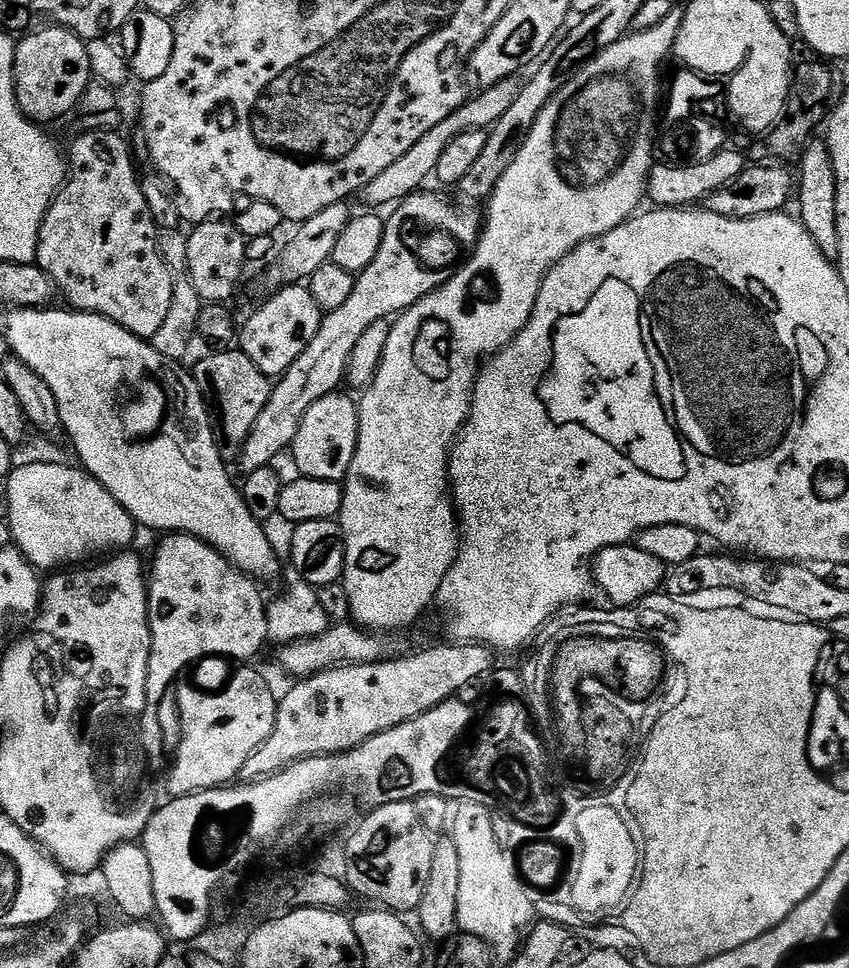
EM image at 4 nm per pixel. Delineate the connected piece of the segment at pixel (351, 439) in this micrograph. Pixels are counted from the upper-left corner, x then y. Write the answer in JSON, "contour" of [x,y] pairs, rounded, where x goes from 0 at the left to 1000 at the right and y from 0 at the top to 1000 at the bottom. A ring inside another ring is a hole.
{"contour":[[[392,407],[370,415],[353,437],[351,448],[342,464],[342,472],[349,478],[355,493],[364,496],[404,497],[419,468],[424,427],[418,412]]]}

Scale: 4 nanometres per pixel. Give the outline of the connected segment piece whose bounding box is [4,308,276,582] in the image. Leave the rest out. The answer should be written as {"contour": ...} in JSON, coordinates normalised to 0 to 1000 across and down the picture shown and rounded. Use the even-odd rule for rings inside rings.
{"contour":[[[46,318],[6,321],[5,351],[14,358],[13,367],[54,395],[79,454],[85,454],[90,471],[95,475],[91,476],[99,487],[155,532],[166,546],[232,554],[287,594],[306,601],[318,598],[325,591],[325,570],[311,551],[312,542],[290,527],[284,505],[273,501],[264,485],[266,476],[250,448],[244,425],[233,415],[232,402],[220,392],[217,394],[176,352],[164,351],[124,326],[88,320],[61,321]]]}

